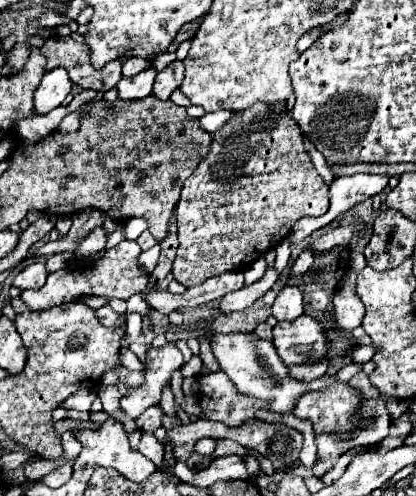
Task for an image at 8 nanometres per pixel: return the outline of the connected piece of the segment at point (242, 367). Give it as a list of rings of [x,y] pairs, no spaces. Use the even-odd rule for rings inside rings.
[[[253,332],[251,334],[215,334],[211,336],[213,354],[219,362],[219,366],[225,370],[225,374],[231,378],[231,382],[237,386],[237,390],[245,396],[269,400],[269,410],[279,414],[289,414],[295,408],[297,398],[303,392],[319,390],[336,382],[335,378],[318,378],[309,383],[293,380],[289,376],[287,366],[277,356],[275,346],[267,340],[259,340]]]

